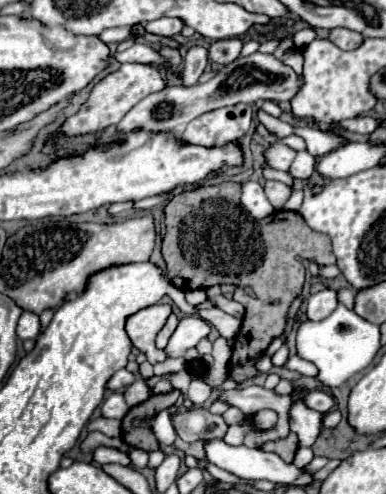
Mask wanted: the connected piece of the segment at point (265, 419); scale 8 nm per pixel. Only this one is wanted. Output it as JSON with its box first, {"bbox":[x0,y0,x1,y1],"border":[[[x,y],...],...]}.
{"bbox":[254,409,276,429],"border":[[[264,409],[264,411],[258,411],[256,415],[254,415],[254,425],[258,427],[258,429],[270,429],[274,423],[276,423],[276,413],[274,411],[270,411],[270,409]]]}

